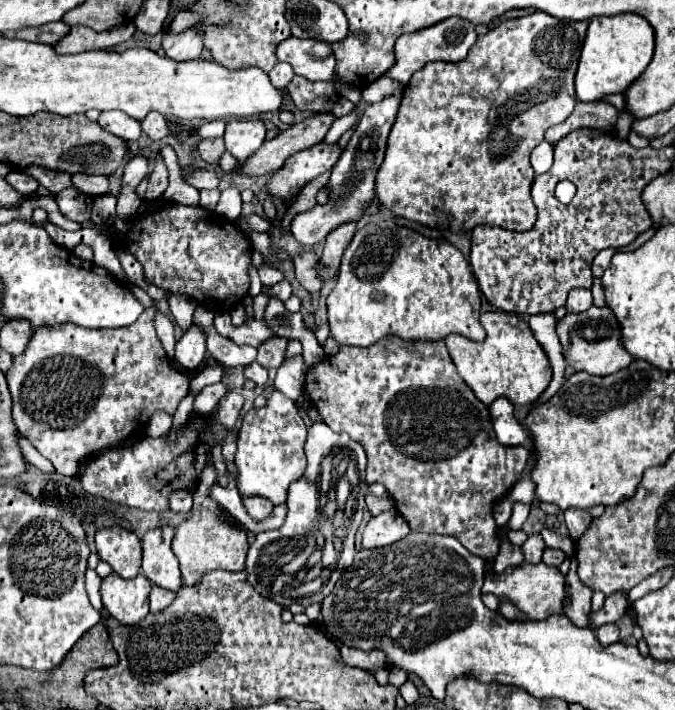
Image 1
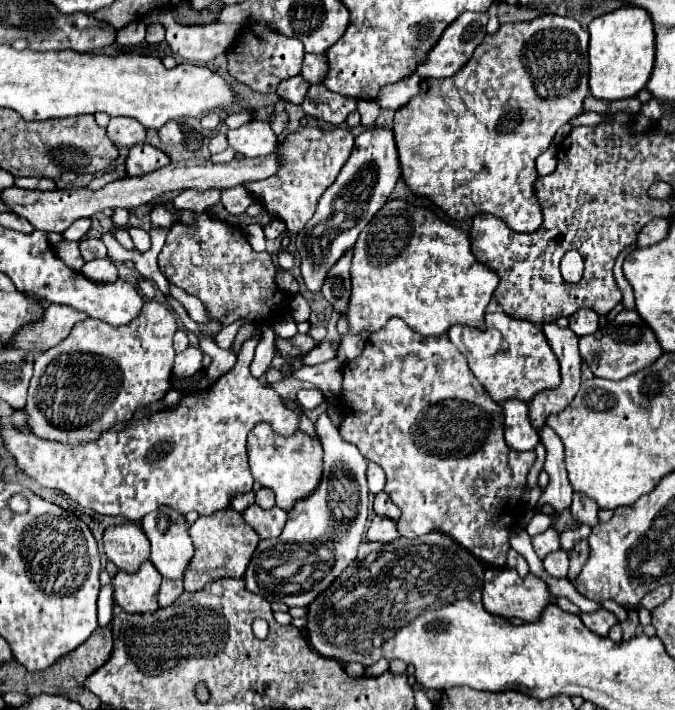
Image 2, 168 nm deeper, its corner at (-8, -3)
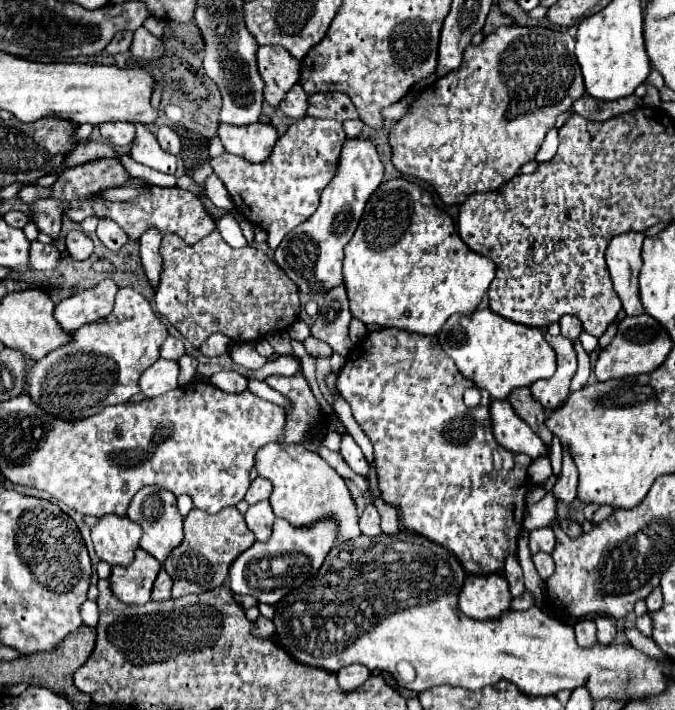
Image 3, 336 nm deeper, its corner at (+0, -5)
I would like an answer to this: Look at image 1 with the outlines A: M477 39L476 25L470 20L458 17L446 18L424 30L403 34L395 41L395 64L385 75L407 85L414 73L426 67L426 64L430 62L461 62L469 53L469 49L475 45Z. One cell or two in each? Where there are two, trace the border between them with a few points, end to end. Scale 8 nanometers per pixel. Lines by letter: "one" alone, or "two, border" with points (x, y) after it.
A: one

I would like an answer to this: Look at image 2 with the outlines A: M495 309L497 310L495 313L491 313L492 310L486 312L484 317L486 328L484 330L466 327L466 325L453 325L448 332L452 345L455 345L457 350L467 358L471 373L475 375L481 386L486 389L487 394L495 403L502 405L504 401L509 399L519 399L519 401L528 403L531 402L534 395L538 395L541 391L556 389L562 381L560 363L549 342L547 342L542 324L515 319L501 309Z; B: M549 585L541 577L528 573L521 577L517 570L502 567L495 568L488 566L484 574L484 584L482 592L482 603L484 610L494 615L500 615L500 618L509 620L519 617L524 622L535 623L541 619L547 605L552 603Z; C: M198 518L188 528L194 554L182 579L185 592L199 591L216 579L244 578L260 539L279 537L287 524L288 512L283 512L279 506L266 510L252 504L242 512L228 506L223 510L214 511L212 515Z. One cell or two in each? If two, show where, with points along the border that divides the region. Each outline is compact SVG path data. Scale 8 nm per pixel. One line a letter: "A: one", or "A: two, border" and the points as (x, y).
A: one
B: one
C: two, border (242, 512), (242, 518), (260, 538)

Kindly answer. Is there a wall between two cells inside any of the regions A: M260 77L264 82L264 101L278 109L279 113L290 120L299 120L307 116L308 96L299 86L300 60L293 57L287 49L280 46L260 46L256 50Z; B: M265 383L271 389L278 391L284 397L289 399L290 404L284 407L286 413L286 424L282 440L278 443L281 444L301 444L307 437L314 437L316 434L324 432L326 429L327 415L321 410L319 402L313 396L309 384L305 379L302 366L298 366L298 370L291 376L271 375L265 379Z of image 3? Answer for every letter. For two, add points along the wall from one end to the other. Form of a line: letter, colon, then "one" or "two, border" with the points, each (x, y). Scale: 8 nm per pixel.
A: two, border (297, 84), (286, 93), (277, 108)
B: one

